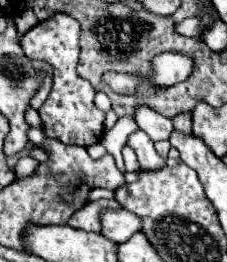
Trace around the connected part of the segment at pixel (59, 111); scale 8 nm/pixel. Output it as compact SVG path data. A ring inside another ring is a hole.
M53 16L45 22L39 22L29 32L21 36L23 54L29 58L45 60L53 66L53 88L45 104L37 110L43 122L43 132L47 138L57 138L63 144L73 146L93 146L103 136L105 114L95 108L95 88L77 76L77 60L79 60L79 24L71 16Z

